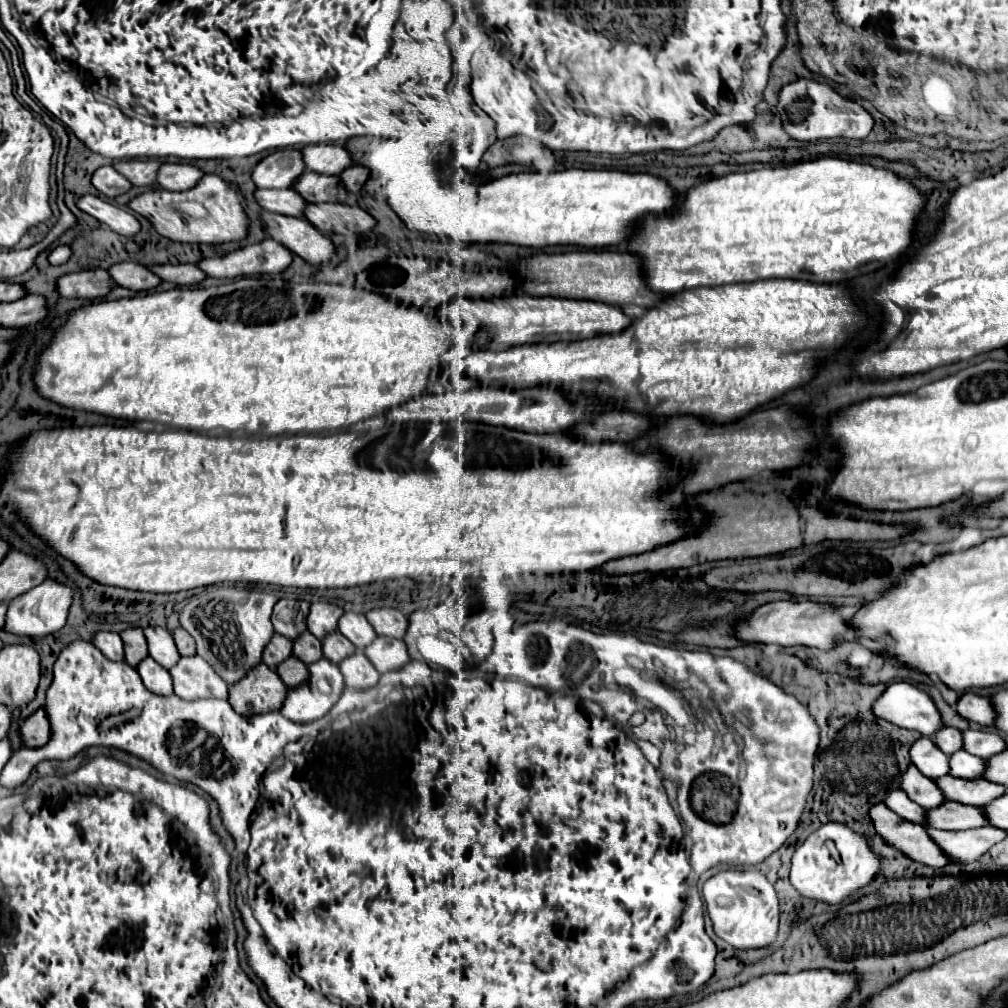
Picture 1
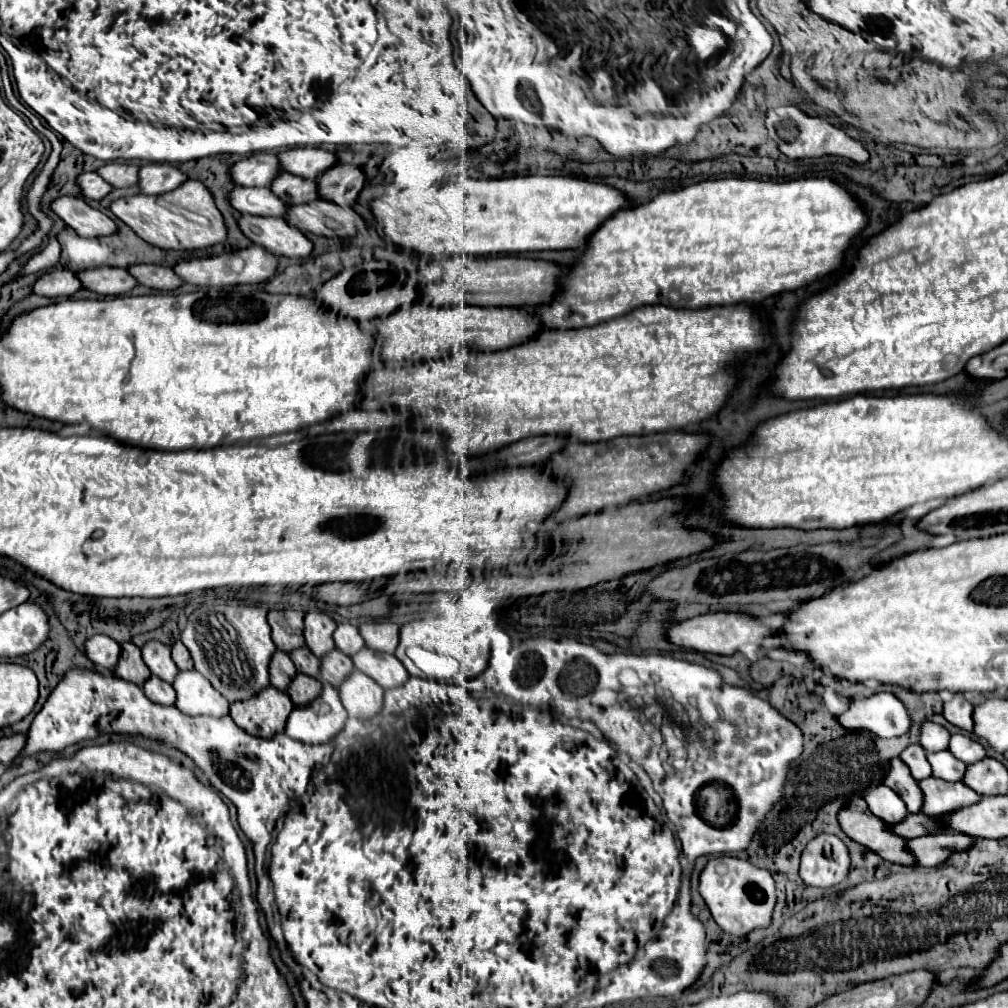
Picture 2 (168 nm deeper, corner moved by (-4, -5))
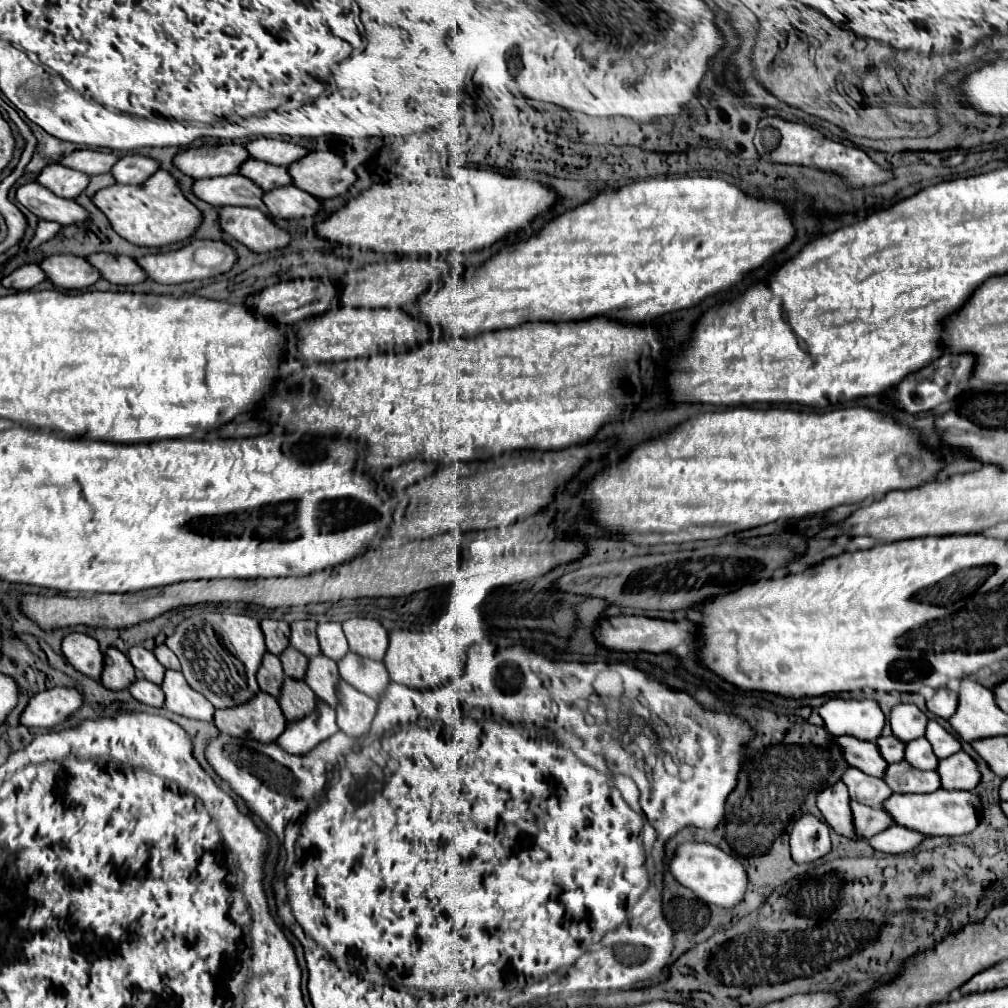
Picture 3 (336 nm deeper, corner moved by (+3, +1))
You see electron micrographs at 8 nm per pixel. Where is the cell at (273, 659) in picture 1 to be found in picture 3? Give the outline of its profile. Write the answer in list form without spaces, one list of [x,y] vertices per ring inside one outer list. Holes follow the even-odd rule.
[[[265,653],[263,657],[263,663],[257,671],[257,681],[259,681],[259,687],[261,691],[277,697],[279,691],[281,691],[281,685],[283,685],[283,667],[281,667],[281,661],[277,655],[271,655],[271,653]]]

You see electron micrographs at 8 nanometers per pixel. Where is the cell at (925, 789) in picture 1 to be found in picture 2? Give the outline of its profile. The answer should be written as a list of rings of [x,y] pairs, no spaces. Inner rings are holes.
[[[898,757],[890,759],[888,773],[884,775],[884,783],[902,797],[902,801],[906,803],[910,813],[918,813],[920,811],[922,793],[918,789],[918,783],[910,777],[910,771],[906,769],[906,765],[902,765],[902,761]]]

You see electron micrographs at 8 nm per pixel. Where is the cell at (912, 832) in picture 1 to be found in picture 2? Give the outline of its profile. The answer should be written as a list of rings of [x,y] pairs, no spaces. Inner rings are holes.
[[[860,797],[850,799],[840,811],[838,811],[838,823],[842,831],[856,843],[868,847],[876,855],[880,855],[886,861],[900,863],[900,865],[912,865],[914,859],[906,849],[906,839],[890,833],[886,829],[884,821],[878,821],[868,809],[866,803]]]

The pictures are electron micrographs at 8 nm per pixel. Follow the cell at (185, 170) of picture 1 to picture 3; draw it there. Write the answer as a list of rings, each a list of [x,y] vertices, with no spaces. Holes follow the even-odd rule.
[[[127,155],[121,157],[111,173],[117,179],[117,183],[125,183],[125,185],[143,185],[155,171],[159,171],[161,165],[151,159],[151,157],[143,157],[143,155]]]

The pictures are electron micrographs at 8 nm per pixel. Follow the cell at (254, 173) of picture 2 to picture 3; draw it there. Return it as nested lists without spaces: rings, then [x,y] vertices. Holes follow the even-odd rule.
[[[219,145],[203,149],[185,149],[175,157],[179,171],[193,179],[221,177],[239,173],[239,167],[249,159],[249,151],[243,145]]]

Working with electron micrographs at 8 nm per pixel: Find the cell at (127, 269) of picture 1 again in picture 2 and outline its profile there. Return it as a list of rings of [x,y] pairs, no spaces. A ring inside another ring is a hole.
[[[96,267],[96,269],[78,271],[76,277],[84,285],[84,289],[100,295],[122,295],[130,291],[134,285],[138,285],[134,277],[126,273],[126,269],[116,269],[116,267]]]

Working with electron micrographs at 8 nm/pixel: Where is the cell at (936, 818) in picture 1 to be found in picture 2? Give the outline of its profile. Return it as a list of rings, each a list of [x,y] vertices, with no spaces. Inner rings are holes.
[[[910,813],[904,821],[890,825],[890,831],[898,837],[904,837],[904,839],[928,835],[928,833],[934,833],[936,829],[940,829],[940,821],[936,817],[928,817],[924,813],[916,813],[916,815]]]

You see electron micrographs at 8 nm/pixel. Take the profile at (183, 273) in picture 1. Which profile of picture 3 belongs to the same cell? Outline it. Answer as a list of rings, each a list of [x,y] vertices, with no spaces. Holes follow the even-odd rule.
[[[95,253],[95,255],[89,255],[87,261],[93,267],[97,267],[107,281],[117,283],[117,285],[135,285],[135,283],[143,283],[149,279],[143,267],[139,267],[135,259],[125,257],[125,255]]]

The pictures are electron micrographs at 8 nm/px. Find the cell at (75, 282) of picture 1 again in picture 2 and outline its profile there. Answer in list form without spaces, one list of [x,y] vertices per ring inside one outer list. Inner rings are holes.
[[[52,269],[38,277],[38,281],[32,287],[32,293],[42,297],[70,297],[78,289],[82,289],[76,275],[68,269]]]

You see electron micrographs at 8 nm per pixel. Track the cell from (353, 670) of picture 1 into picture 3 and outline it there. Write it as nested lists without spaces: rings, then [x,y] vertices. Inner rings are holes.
[[[339,681],[339,703],[337,703],[337,723],[347,735],[361,737],[369,731],[369,725],[377,713],[377,701],[361,691],[355,691],[349,683]]]

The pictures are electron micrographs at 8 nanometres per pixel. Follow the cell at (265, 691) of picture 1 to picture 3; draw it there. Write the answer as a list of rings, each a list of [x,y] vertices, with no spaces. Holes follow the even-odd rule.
[[[265,691],[255,693],[253,699],[239,707],[215,711],[215,727],[231,737],[271,743],[285,731],[285,725],[287,721],[277,699],[265,695]]]

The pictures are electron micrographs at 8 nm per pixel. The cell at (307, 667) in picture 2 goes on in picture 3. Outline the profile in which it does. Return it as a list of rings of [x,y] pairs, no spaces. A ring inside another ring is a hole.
[[[287,647],[281,655],[279,655],[281,663],[283,663],[283,671],[287,677],[293,677],[293,679],[303,679],[307,669],[309,669],[309,659],[301,653],[301,651],[295,651],[295,647]]]

